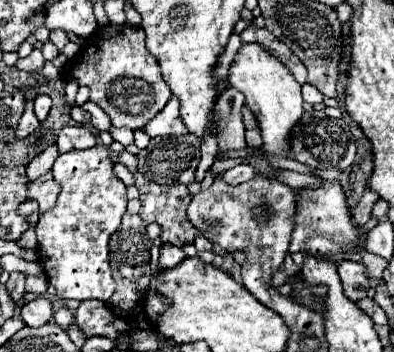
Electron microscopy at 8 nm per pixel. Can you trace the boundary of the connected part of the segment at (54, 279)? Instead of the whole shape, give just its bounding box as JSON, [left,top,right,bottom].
[36,145,126,301]

